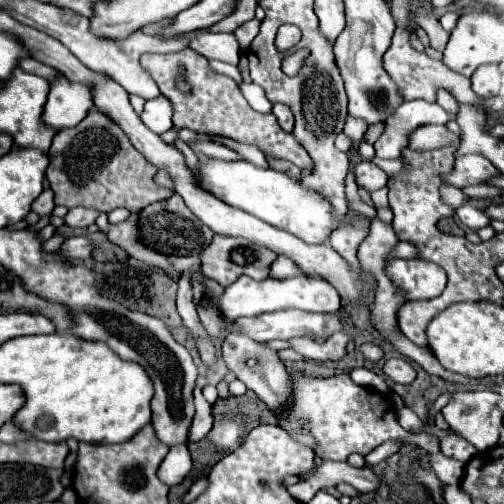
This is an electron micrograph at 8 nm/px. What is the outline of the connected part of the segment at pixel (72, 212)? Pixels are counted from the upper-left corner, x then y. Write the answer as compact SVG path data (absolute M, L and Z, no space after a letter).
M75 207L75 209L69 209L69 213L63 217L65 225L69 227L77 227L77 229L87 229L91 223L95 223L99 211L93 211L93 209L87 209L87 207Z

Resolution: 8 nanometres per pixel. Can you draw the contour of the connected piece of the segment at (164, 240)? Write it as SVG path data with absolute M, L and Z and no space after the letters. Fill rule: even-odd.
M173 195L171 199L157 201L147 205L145 209L139 211L139 239L141 243L147 243L153 251L163 253L163 255L199 255L213 239L213 231L201 223L183 203L181 195Z

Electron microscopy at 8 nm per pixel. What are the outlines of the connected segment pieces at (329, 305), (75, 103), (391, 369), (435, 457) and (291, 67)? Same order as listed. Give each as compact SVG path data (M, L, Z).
M295 275L287 279L265 279L265 281L253 281L249 277L239 277L231 287L225 289L225 295L221 297L221 311L225 311L225 317L229 321L239 317L253 317L269 311L281 311L281 309L299 309L299 311L313 311L313 313L335 313L339 311L341 301L337 291L323 279L313 279L307 275Z
M23 59L19 67L27 73L37 73L51 81L49 99L45 105L43 121L55 129L73 127L77 125L87 111L93 107L93 93L91 87L85 83L73 83L65 75L57 73L53 67L39 63L37 59Z
M389 359L383 367L383 373L395 383L411 383L415 379L415 369L403 359Z
M433 453L431 455L431 467L435 469L437 477L445 485L461 483L461 479L465 475L465 463L457 461L457 459L451 459L451 457L445 457L443 453Z
M300 49L291 55L287 55L282 61L282 70L289 76L296 75L302 66L302 63L309 55L308 49Z

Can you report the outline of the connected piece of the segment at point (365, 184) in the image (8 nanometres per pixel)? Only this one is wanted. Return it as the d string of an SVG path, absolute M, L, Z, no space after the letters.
M359 163L353 167L353 175L355 175L355 183L359 187L363 187L365 191L373 193L381 187L387 185L387 173L381 171L377 165L373 163Z

